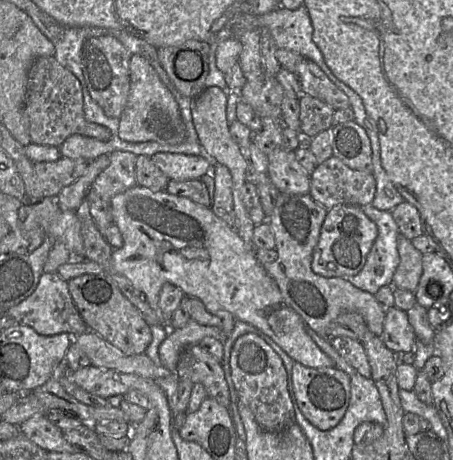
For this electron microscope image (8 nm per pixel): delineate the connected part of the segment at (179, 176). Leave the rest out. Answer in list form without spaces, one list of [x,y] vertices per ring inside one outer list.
[[[159,152],[150,157],[170,180],[201,179],[212,170],[214,165],[214,162],[206,155]]]

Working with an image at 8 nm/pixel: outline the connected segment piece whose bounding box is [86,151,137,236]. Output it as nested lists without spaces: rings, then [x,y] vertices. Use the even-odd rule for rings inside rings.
[[[114,151],[109,154],[109,165],[96,177],[87,193],[90,213],[99,232],[104,236],[106,229],[114,224],[111,201],[114,196],[137,185],[135,177],[137,155],[132,152]]]

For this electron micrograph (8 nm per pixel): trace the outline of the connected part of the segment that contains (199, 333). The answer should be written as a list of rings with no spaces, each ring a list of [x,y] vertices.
[[[189,320],[183,327],[171,330],[158,349],[162,366],[167,371],[175,372],[184,350],[193,344],[199,343],[206,336],[222,339],[223,341],[225,339],[219,328],[202,325],[193,320]]]

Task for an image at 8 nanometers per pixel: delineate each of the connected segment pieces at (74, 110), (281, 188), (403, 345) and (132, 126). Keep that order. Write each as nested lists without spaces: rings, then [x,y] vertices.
[[[54,56],[39,57],[32,63],[27,77],[25,113],[30,122],[31,142],[34,144],[59,147],[73,134],[101,141],[111,138],[111,131],[107,127],[90,123],[85,119],[80,82]]]
[[[281,146],[268,155],[268,175],[279,192],[309,194],[310,175],[297,161],[294,151]]]
[[[395,306],[385,312],[383,332],[379,337],[395,354],[414,351],[417,339],[407,313]]]
[[[139,54],[130,59],[130,92],[119,118],[119,136],[128,142],[155,141],[169,145],[178,145],[186,139],[186,127],[178,103],[154,68]]]

